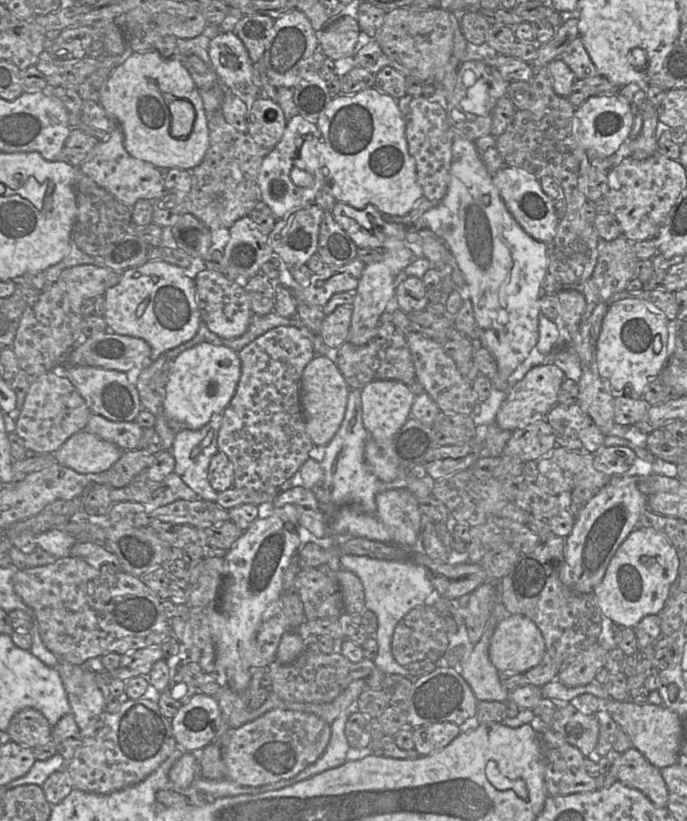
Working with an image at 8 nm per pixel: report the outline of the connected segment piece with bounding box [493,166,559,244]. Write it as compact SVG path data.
M505 166L493 175L493 183L510 214L530 237L546 244L554 238L559 224L555 201L542 190L540 180L522 168Z

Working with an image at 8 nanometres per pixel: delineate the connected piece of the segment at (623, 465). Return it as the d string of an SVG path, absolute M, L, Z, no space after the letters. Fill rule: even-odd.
M602 445L595 453L594 468L610 477L626 474L633 466L636 454L628 446Z

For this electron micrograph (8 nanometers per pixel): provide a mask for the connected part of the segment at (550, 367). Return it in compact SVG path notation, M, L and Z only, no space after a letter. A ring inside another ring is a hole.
M555 363L542 364L531 368L512 388L501 407L495 421L503 430L514 431L529 424L546 419L550 410L558 403L558 391L565 381L564 372Z

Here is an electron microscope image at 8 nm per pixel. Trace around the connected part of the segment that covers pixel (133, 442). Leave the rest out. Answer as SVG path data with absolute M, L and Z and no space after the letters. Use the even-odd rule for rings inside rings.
M91 413L85 430L116 444L122 451L136 449L143 434L136 421L117 422L94 413Z

